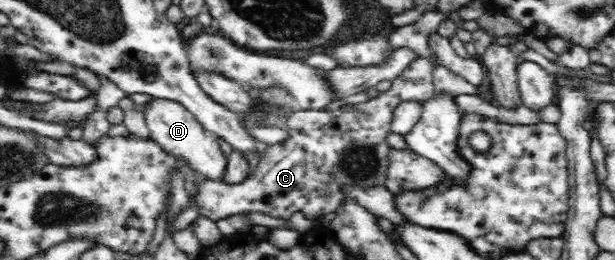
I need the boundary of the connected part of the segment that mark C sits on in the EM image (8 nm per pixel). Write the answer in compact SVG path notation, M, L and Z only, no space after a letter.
M417 54L396 78L391 79L386 91L377 90L373 98L353 105L350 111L335 114L323 110L296 110L286 121L290 139L269 146L252 175L236 185L206 178L196 180L198 192L189 205L196 206L200 215L214 222L250 211L286 221L296 212L315 221L336 212L346 196L339 190L340 184L384 185L390 147L386 135L391 131L392 111L400 100L416 98L426 103L435 95L433 69L428 56Z

